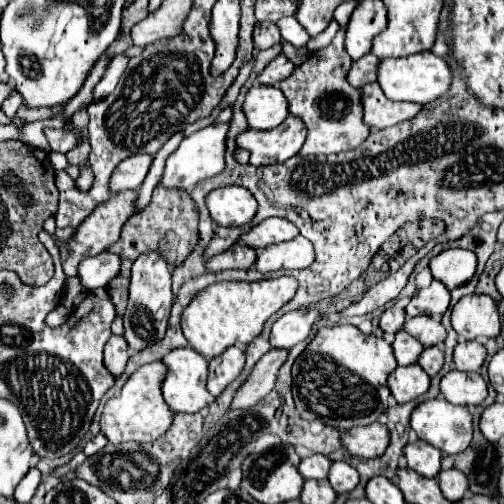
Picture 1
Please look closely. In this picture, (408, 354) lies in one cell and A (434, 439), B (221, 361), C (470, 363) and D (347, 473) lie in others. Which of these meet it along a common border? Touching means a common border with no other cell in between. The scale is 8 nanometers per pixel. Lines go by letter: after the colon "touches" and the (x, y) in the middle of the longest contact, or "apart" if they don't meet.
A: apart
B: apart
C: apart
D: apart

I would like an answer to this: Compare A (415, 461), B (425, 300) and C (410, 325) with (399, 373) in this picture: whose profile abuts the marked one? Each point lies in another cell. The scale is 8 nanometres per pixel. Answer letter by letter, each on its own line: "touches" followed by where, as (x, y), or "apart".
A: apart
B: apart
C: apart

